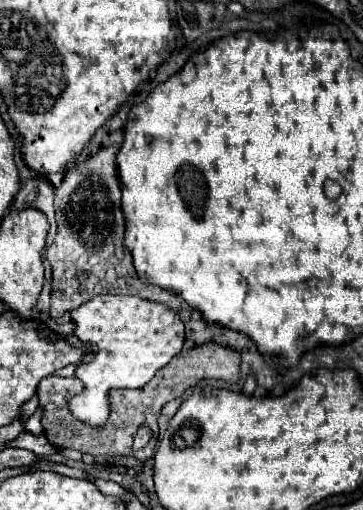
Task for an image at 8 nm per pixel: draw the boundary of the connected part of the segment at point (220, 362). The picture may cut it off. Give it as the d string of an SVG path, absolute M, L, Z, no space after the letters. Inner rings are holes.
M205 342L199 346L193 346L187 352L181 352L177 358L171 358L171 362L155 374L155 378L139 390L111 390L109 392L109 402L111 402L111 416L103 426L83 426L83 422L75 420L69 412L69 400L79 394L81 390L81 380L79 378L59 378L59 376L47 376L39 384L39 404L45 408L43 416L43 430L45 438L55 446L55 448L75 448L83 454L101 454L101 456L117 456L117 454L131 454L137 460L149 460L153 456L153 448L157 444L157 418L165 402L175 400L183 396L189 388L193 388L201 380L225 380L225 382L237 382L239 380L239 352L229 346L221 346L215 342ZM145 426L153 432L149 444L141 450L133 450L133 438L137 430Z

